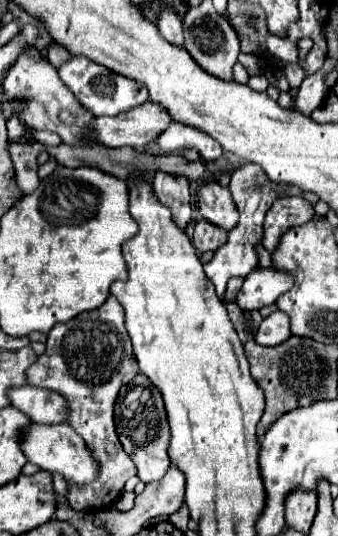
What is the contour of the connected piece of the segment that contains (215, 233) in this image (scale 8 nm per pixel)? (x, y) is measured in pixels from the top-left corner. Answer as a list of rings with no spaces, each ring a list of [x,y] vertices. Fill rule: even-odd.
[[[197,221],[195,223],[195,233],[193,233],[193,245],[199,249],[199,253],[205,251],[215,251],[227,241],[227,231],[209,223],[209,221]]]

